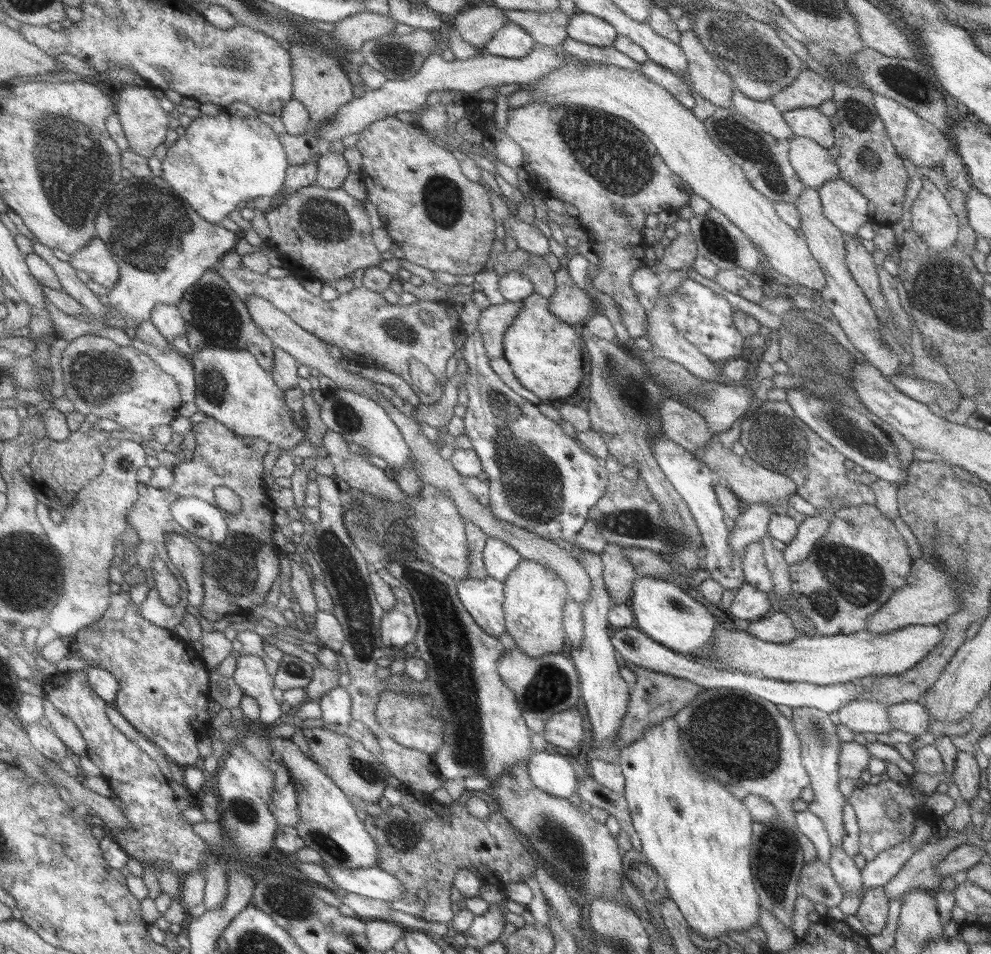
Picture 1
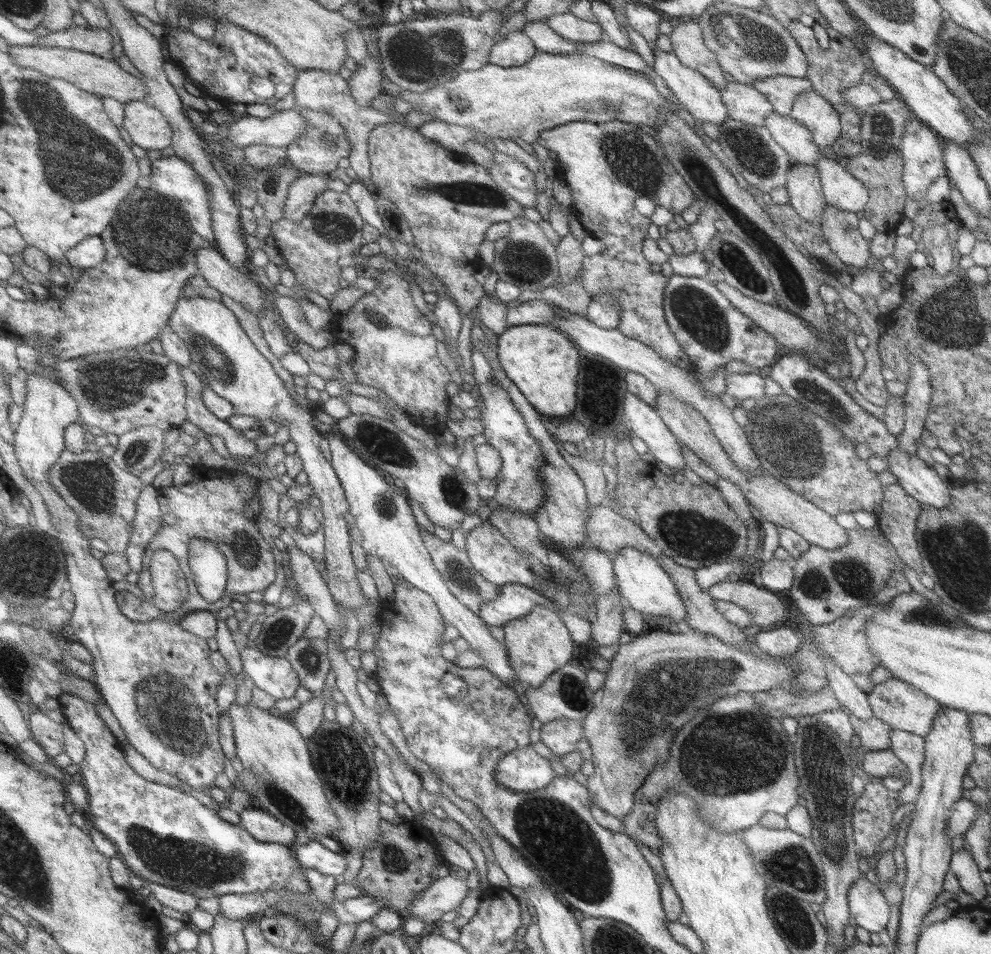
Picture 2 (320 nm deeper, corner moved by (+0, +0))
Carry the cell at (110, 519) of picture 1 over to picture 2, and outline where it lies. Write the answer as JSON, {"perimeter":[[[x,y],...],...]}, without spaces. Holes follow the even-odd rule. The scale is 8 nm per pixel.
{"perimeter":[[[155,426],[127,432],[119,438],[112,460],[123,470],[139,476],[143,470],[162,461],[166,450],[165,434],[166,431]]]}

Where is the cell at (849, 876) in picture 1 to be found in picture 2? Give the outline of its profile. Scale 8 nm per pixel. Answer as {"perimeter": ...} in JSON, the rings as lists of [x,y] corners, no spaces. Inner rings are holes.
{"perimeter":[[[859,878],[847,891],[847,908],[850,922],[868,933],[884,930],[889,919],[889,905],[878,887]]]}

